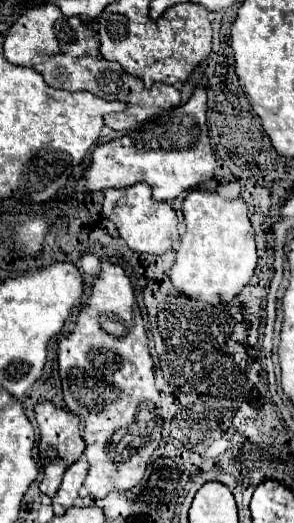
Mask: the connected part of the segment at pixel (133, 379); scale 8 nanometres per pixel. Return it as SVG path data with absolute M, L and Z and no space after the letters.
M108 261L102 263L102 275L94 279L92 297L82 307L74 331L58 343L58 363L60 381L66 407L76 413L84 425L86 459L90 471L84 485L92 497L106 497L112 491L128 491L140 483L150 463L152 453L158 449L162 439L162 415L160 415L160 395L154 385L154 363L148 353L146 329L142 325L140 311L134 307L134 291L130 279L124 275L122 267Z

